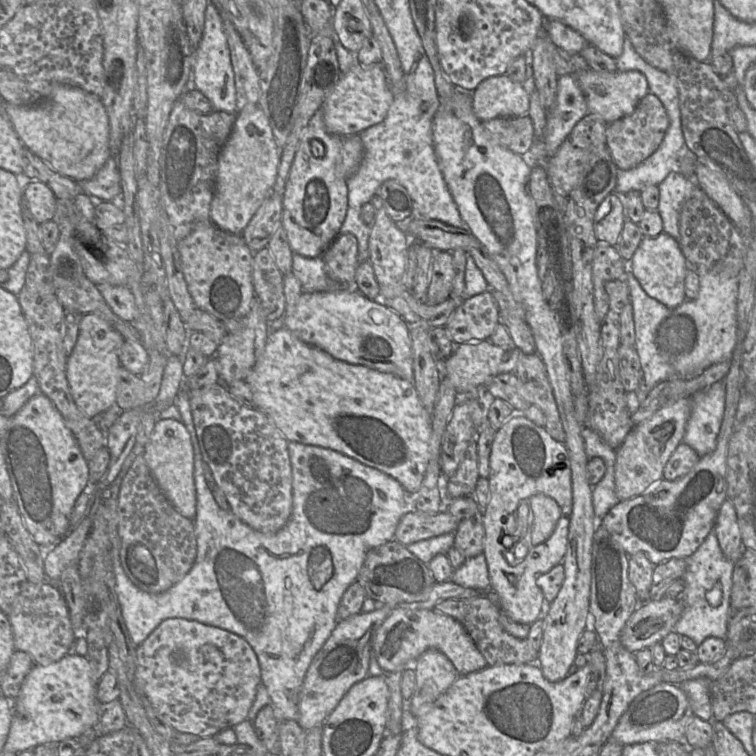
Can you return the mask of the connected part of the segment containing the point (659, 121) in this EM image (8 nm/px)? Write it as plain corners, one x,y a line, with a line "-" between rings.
650,92
639,102
632,114
608,124
606,145
617,168
632,169
652,155
661,144
668,127
666,109
659,98

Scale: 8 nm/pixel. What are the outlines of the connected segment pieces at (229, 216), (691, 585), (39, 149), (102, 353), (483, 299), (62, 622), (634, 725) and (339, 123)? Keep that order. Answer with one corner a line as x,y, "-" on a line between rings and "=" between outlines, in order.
247,104
238,111
232,132
218,155
214,196
210,204
210,220
217,227
232,234
243,232
272,193
281,153
269,121
258,104
=
715,525
700,547
692,555
683,559
687,562
687,570
682,576
685,589
679,596
683,611
673,631
691,638
697,647
708,637
726,640
728,620
732,616
730,596
735,561
723,554
=
71,85
56,86
51,95
41,102
19,106
5,103
5,112
24,147
60,174
77,182
92,178
112,157
109,149
109,119
99,96
=
96,314
82,315
76,344
67,357
66,376
74,402
88,418
116,406
118,371
122,367
119,350
123,337
=
485,291
465,299
450,316
445,330
454,343
462,344
469,341
488,340
499,323
499,310
491,294
=
27,580
22,585
21,591
13,603
8,620
12,627
15,650
28,653
35,665
47,666
60,661
67,654
74,654
75,637
69,609
57,586
46,583
33,584
=
661,683
642,692
631,702
614,728
611,739
623,746
684,741
685,728
692,716
694,714
686,693
676,684
=
355,62
350,70
341,76
321,106
326,129
331,134
343,137
360,134
385,119
393,100
394,94
387,82
383,64
363,67
359,62

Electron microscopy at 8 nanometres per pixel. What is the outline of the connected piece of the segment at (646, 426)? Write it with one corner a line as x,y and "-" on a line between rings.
691,397
659,409
649,419
635,425
616,450
615,493
620,501
643,494
663,478
664,467
683,441
691,413

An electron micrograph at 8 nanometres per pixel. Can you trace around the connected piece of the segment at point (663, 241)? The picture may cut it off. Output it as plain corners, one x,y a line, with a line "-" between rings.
665,232
656,237
644,237
629,261
629,271
646,294
668,308
676,308
686,300
684,281
687,270
688,262
679,243

